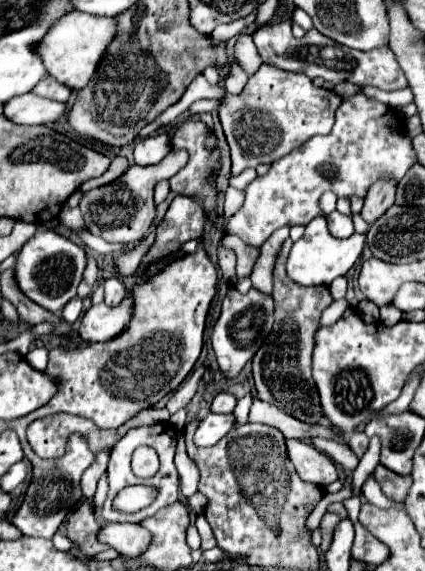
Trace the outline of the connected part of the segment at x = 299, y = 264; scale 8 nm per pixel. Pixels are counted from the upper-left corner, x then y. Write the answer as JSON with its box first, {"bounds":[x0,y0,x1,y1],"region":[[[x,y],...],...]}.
{"bounds":[287,219,365,285],"region":[[[313,219],[307,227],[305,227],[305,235],[293,243],[291,253],[289,253],[289,261],[287,261],[287,273],[293,281],[297,281],[299,285],[329,285],[335,277],[345,275],[355,261],[361,257],[365,247],[365,233],[353,233],[347,239],[335,239],[329,235],[325,219]]]}

